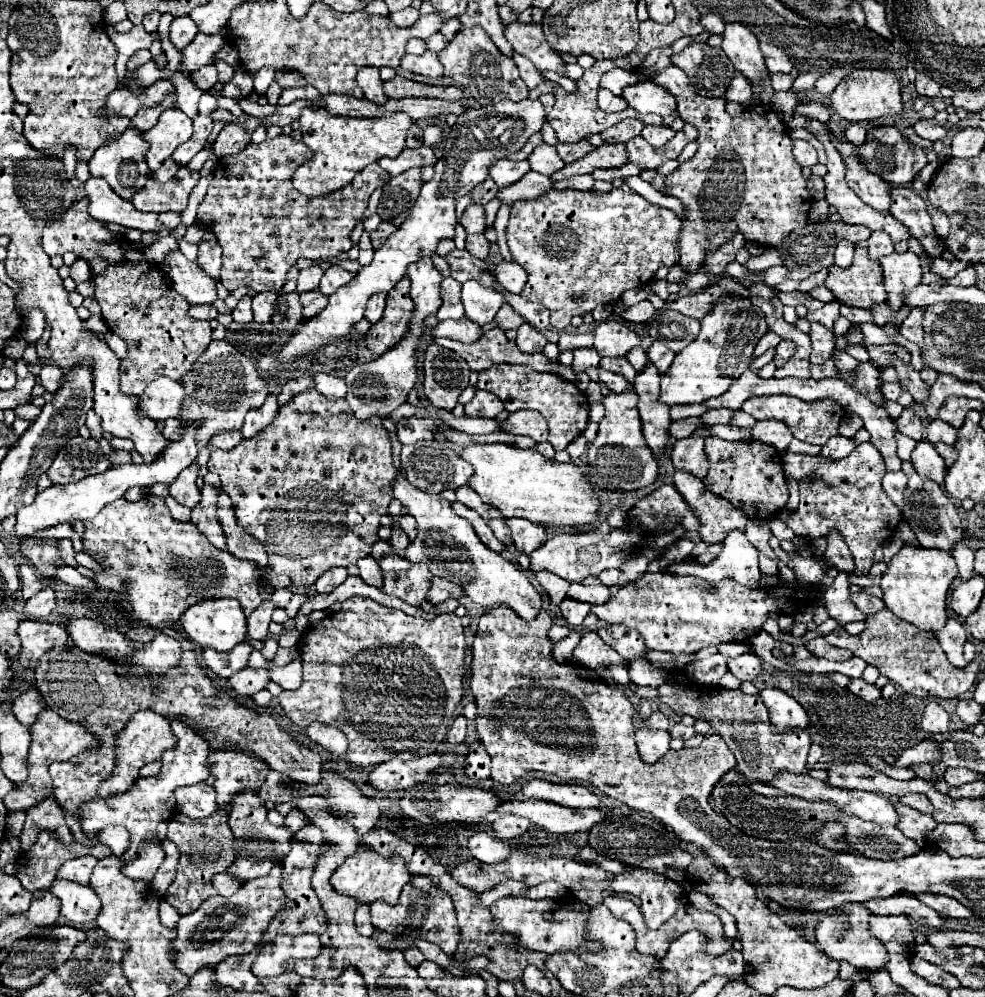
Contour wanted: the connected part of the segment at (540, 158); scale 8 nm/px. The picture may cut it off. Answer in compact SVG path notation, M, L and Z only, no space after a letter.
M540 144L534 148L534 152L528 156L528 162L530 162L530 168L534 172L540 172L540 174L554 174L556 170L560 170L564 166L562 158L558 156L556 148L554 146L548 146L548 144Z

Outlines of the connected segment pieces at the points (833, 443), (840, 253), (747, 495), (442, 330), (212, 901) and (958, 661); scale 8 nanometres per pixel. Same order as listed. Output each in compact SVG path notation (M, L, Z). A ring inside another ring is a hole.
M832 436L824 446L822 446L822 456L830 456L834 460L840 460L840 458L846 458L852 450L856 448L856 442L854 438L846 438L846 436Z
M840 242L836 246L836 252L834 252L834 264L840 268L846 268L852 264L852 256L854 256L854 244Z
M708 436L706 454L710 458L710 470L702 482L710 492L726 498L736 508L740 508L748 518L766 520L770 512L786 506L788 486L782 455L774 447L753 440L728 441Z
M460 318L460 320L442 320L438 322L432 330L432 336L444 336L444 338L452 338L452 340L460 340L460 342L474 342L482 336L482 330L478 324L474 324L468 318Z
M276 862L268 876L248 880L230 898L212 896L196 912L186 914L178 920L178 924L176 924L178 938L174 940L174 948L178 950L178 956L180 956L180 958L176 958L178 968L186 976L194 976L194 972L202 966L214 968L218 962L226 960L228 956L246 954L246 952L252 952L254 948L260 946L260 940L262 940L264 932L268 930L270 922L274 920L274 916L280 910L288 908L288 898L280 886L282 870L284 870L282 862ZM192 942L226 942L228 948L224 948L224 950L196 950L196 944L192 944Z
M950 618L946 626L940 632L936 632L936 638L954 666L966 666L966 660L962 656L962 646L966 642L966 626L962 622Z

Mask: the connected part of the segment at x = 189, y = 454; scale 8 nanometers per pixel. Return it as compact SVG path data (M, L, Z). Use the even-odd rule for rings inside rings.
M194 420L190 424L182 424L180 426L180 440L172 442L168 440L164 452L152 460L150 464L118 464L118 466L112 466L110 470L102 472L102 474L94 474L94 476L88 476L80 482L74 482L74 484L66 484L66 486L50 486L46 488L44 492L40 492L36 496L36 500L30 504L30 506L24 506L22 510L18 510L16 514L16 536L32 536L36 530L42 530L42 528L48 528L48 526L54 526L54 524L60 524L60 522L76 522L76 520L90 520L94 518L106 504L118 500L124 496L124 492L132 486L142 486L142 488L148 488L152 484L164 484L164 486L170 486L174 482L174 478L186 468L190 466L196 456L198 456L198 440L196 440L196 432L200 430L202 426L202 420Z

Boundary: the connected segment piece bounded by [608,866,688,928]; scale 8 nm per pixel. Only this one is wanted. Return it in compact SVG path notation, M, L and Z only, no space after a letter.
M624 866L622 872L618 872L612 878L608 878L608 886L612 888L614 894L628 892L628 894L638 896L640 902L642 902L642 908L640 910L642 910L644 920L646 920L646 924L650 928L660 928L666 920L670 920L676 914L676 910L680 906L688 904L688 896L686 896L684 888L678 882L674 882L674 880L666 878L666 876L660 876L660 874L652 872L652 870L638 868L638 866Z

